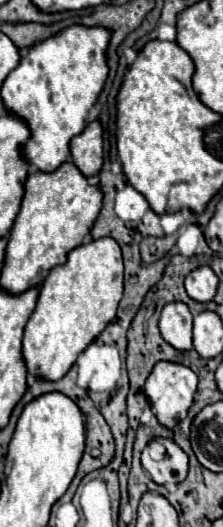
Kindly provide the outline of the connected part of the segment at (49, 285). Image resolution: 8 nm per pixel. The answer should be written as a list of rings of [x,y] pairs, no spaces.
[[[97,238],[87,244],[73,248],[67,254],[67,262],[55,266],[45,282],[41,284],[35,312],[31,314],[25,326],[23,338],[23,358],[27,370],[45,380],[59,380],[67,374],[67,370],[75,364],[77,356],[103,332],[103,328],[115,318],[117,304],[123,298],[123,256],[121,246],[115,238]]]

